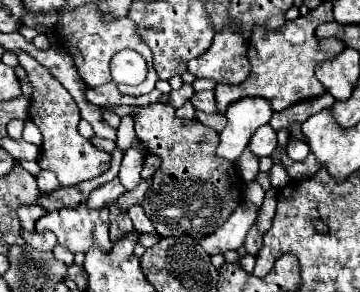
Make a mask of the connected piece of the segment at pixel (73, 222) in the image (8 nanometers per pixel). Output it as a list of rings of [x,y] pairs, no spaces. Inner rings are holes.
[[[85,203],[77,209],[57,209],[57,213],[45,213],[37,225],[37,233],[53,231],[57,243],[67,247],[73,255],[87,253],[91,247],[101,247],[109,253],[113,247],[109,241],[109,209],[89,209]]]

